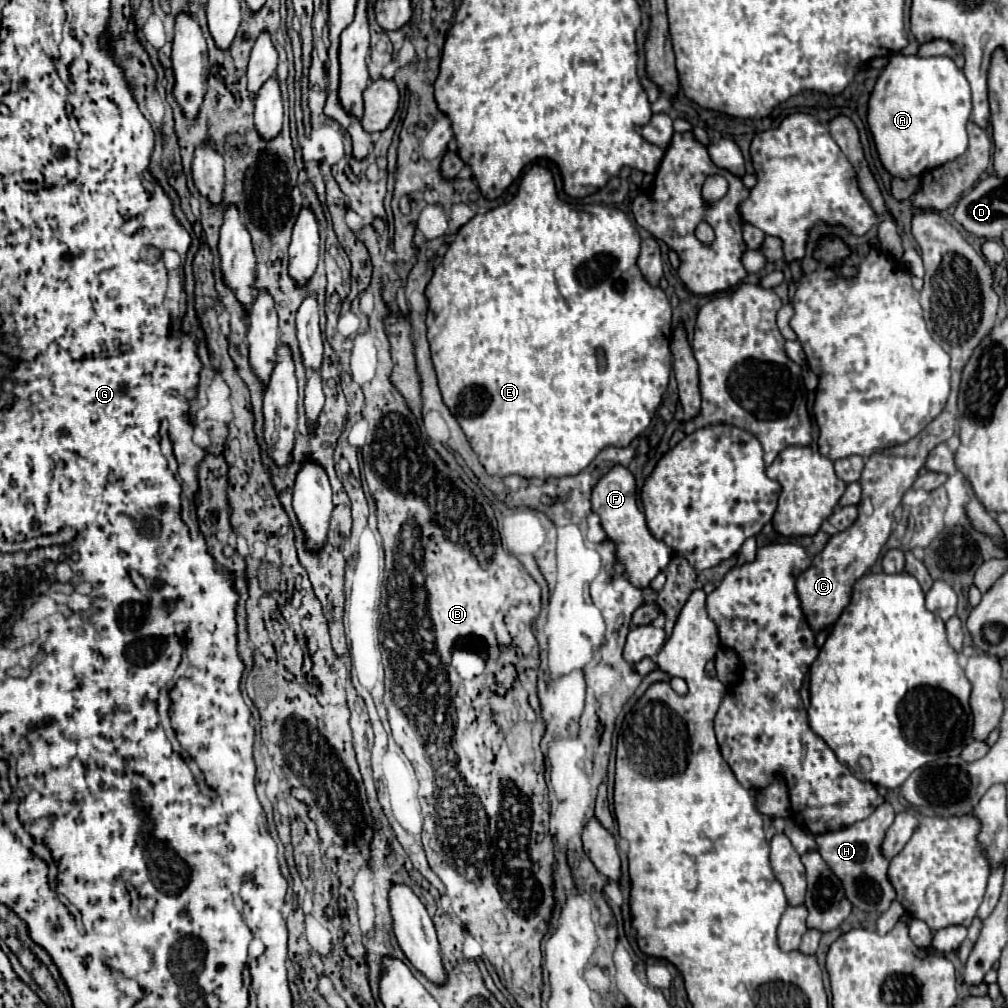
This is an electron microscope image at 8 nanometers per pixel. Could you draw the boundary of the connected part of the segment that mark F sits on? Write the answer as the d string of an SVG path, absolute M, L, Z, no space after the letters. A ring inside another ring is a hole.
M616 464L602 480L598 480L592 490L592 510L600 516L602 528L614 542L616 558L624 564L624 572L632 586L646 588L668 566L672 554L662 540L654 540L654 536L650 536L644 514L636 504L636 484L628 468Z

